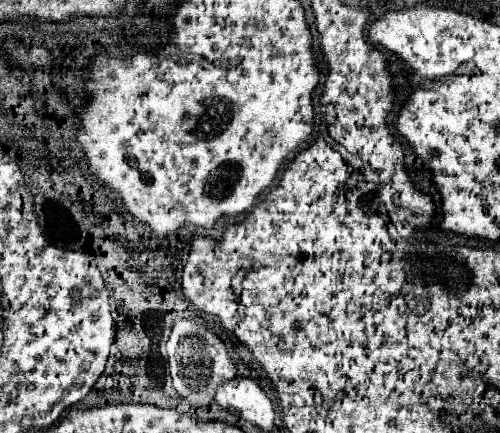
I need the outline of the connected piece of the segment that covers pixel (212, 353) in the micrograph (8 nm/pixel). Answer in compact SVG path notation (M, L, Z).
M179 320L173 326L173 332L167 342L167 354L169 354L173 388L183 400L187 400L191 406L197 408L211 406L219 384L225 384L227 380L233 380L237 376L237 368L229 358L223 342L217 336L213 336L207 328L191 320Z

